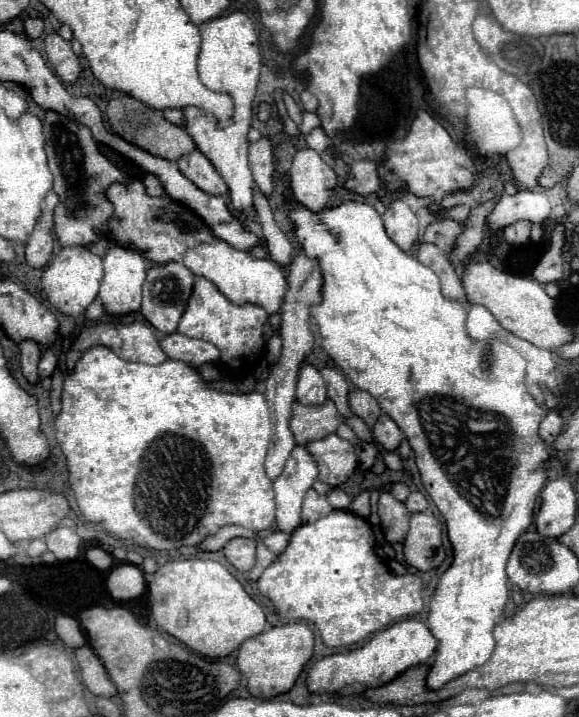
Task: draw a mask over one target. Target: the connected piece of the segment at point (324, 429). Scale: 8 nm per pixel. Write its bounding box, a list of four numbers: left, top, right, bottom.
[291,400,345,444]

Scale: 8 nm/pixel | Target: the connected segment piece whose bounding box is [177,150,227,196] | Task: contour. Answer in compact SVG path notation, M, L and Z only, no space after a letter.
M193 150L187 156L181 156L177 160L177 166L181 170L183 176L187 176L197 188L201 188L207 194L213 196L225 196L227 194L227 186L221 180L221 176L215 172L213 164L199 152Z

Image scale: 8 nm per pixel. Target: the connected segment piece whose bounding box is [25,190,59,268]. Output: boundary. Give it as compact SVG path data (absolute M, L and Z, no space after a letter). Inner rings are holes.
M51 190L45 198L45 208L37 218L35 230L29 242L25 244L25 258L27 258L27 264L33 268L43 268L53 254L53 208L57 206L57 202L59 198Z

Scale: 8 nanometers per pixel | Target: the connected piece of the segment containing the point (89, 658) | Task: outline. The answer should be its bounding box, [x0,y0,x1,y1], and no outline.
[75,646,117,698]

